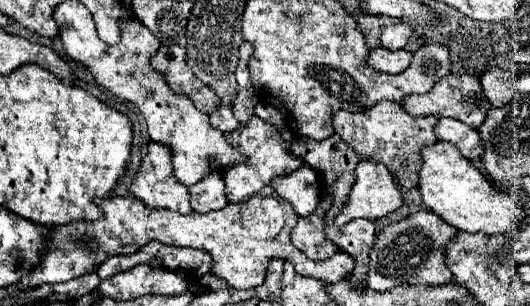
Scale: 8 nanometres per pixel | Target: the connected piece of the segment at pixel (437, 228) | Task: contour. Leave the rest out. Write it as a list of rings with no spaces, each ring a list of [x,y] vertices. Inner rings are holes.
[[[417,212],[397,224],[389,224],[377,236],[371,252],[381,252],[381,264],[375,268],[375,280],[405,282],[417,286],[443,286],[453,282],[445,264],[445,246],[455,240],[457,228],[449,226],[433,212]]]

